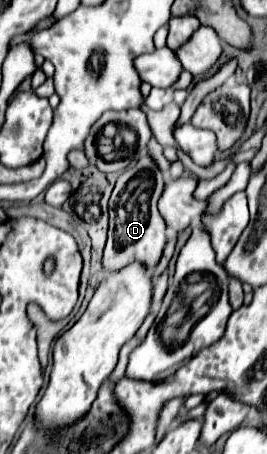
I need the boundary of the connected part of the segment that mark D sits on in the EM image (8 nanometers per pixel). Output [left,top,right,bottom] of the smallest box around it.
[102,156,166,274]

